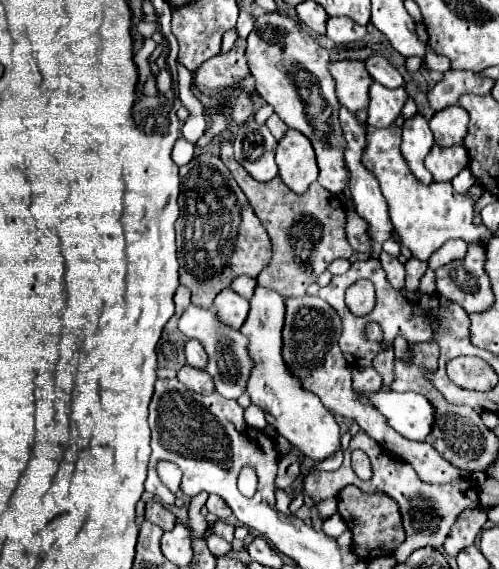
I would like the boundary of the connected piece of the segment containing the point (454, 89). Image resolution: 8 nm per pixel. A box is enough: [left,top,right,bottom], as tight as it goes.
[428,71,480,111]

